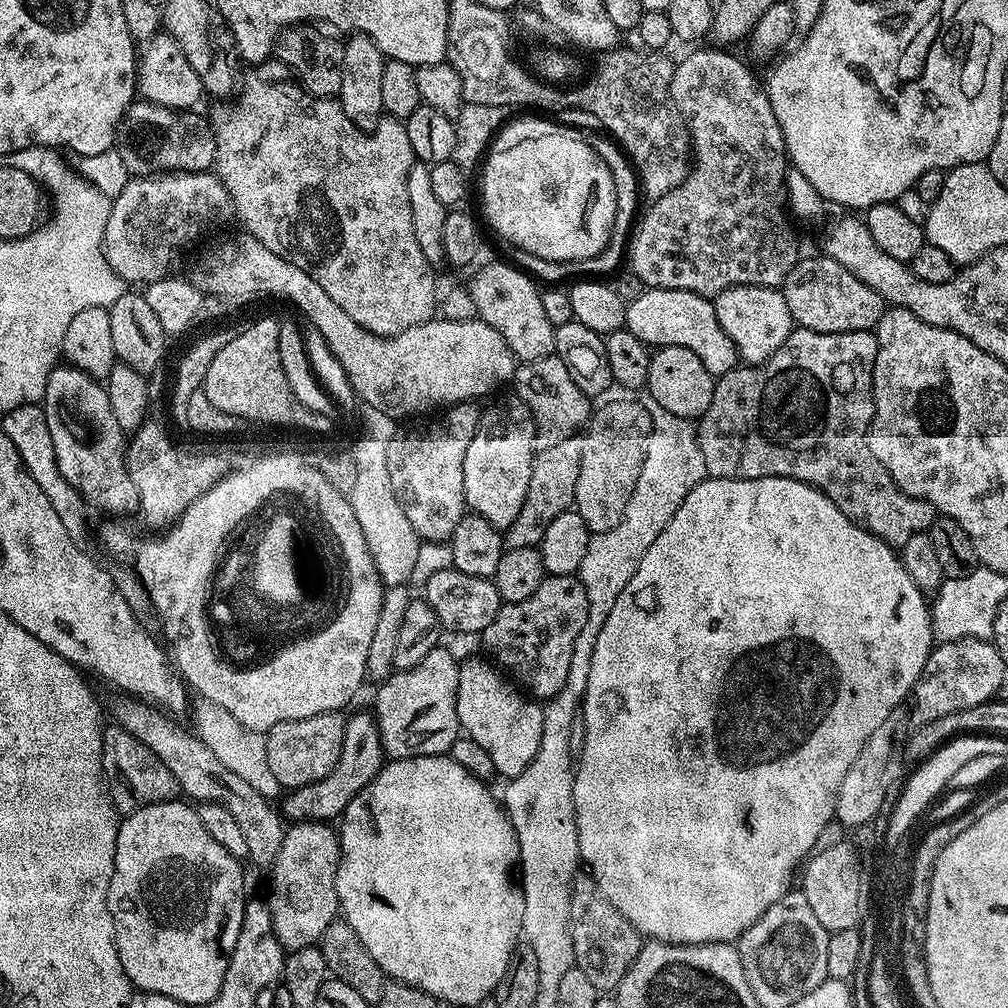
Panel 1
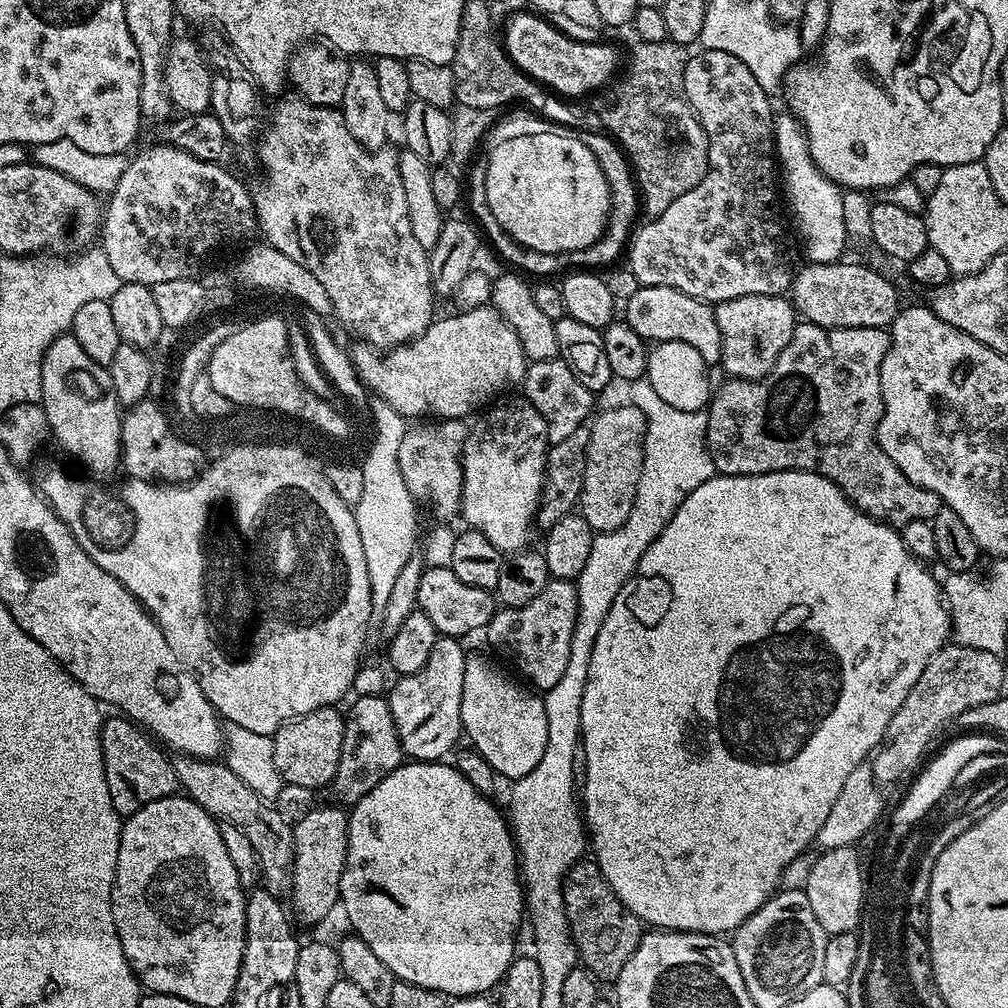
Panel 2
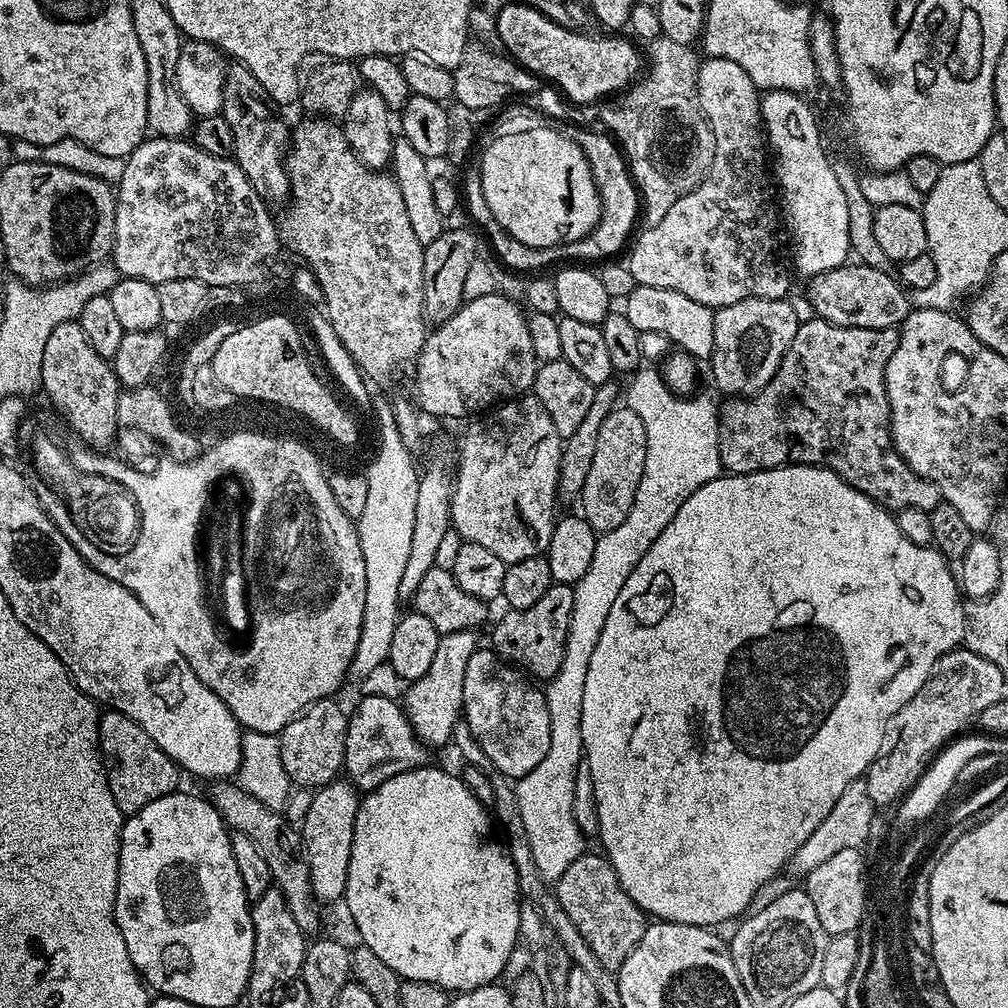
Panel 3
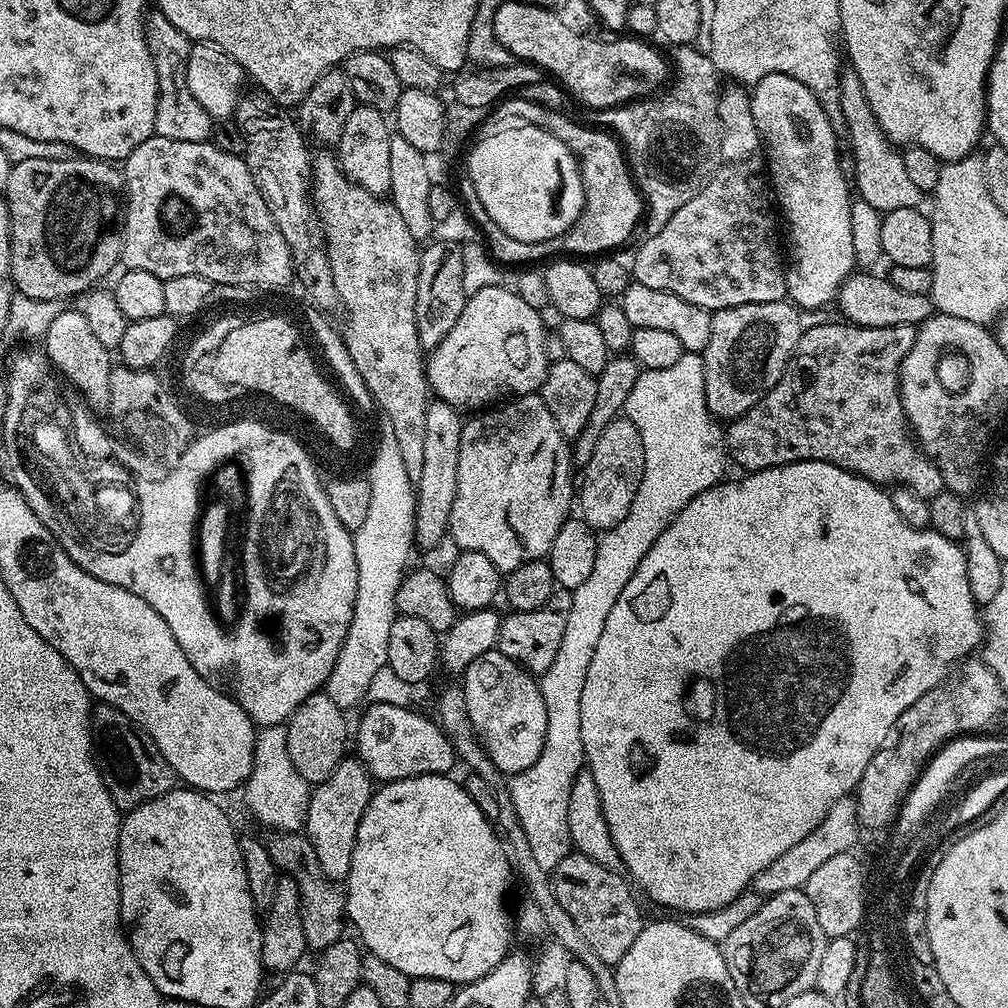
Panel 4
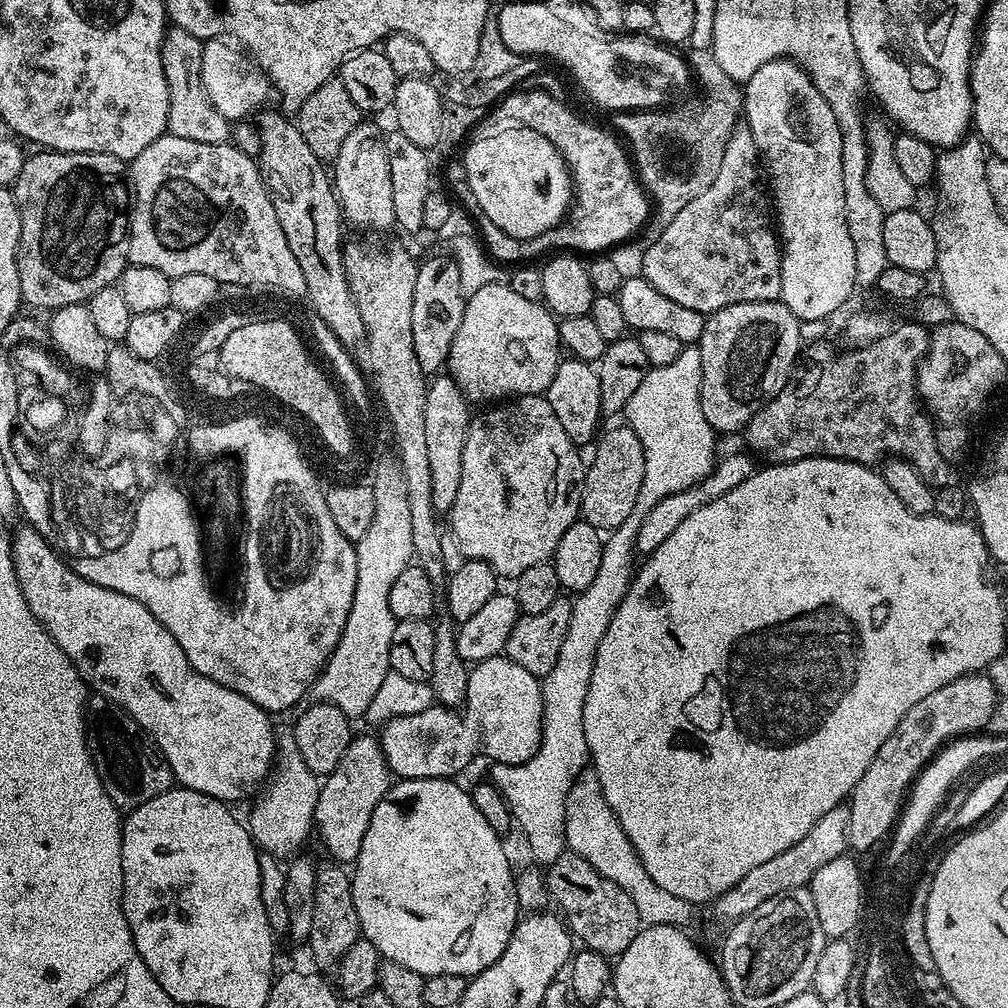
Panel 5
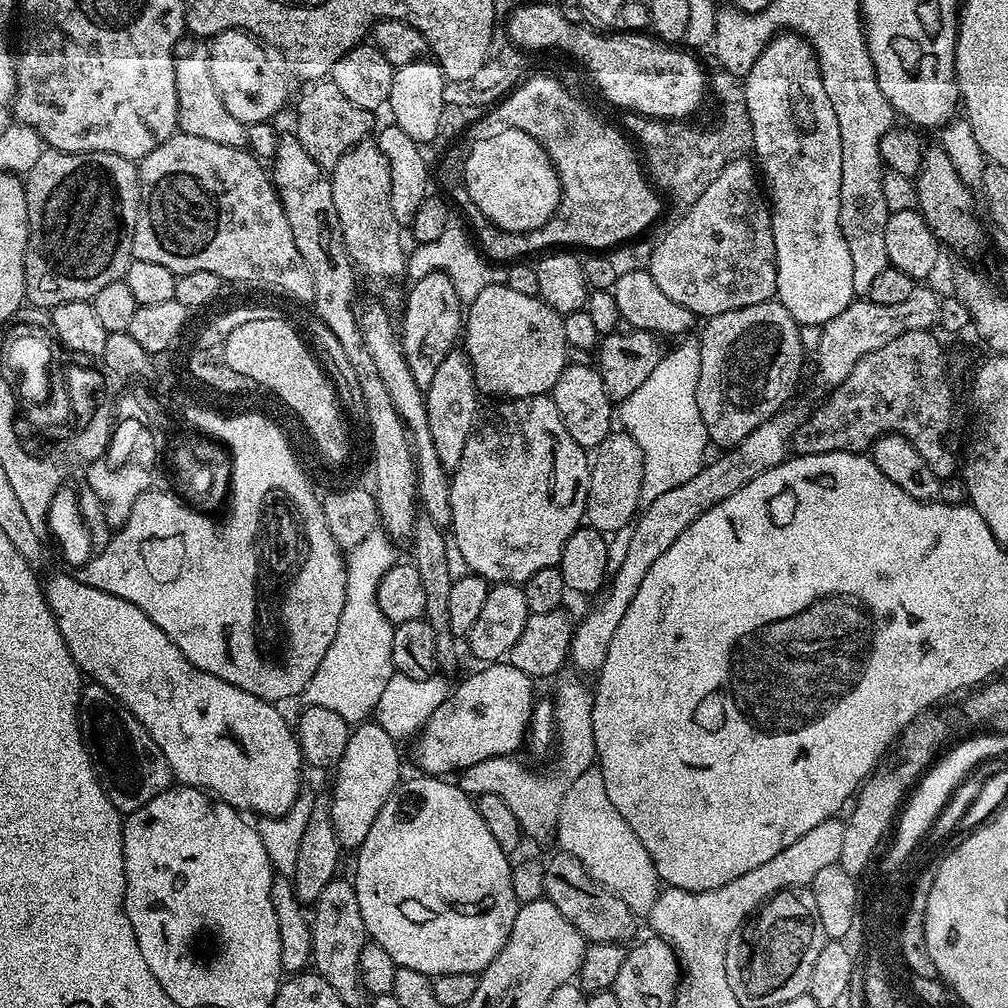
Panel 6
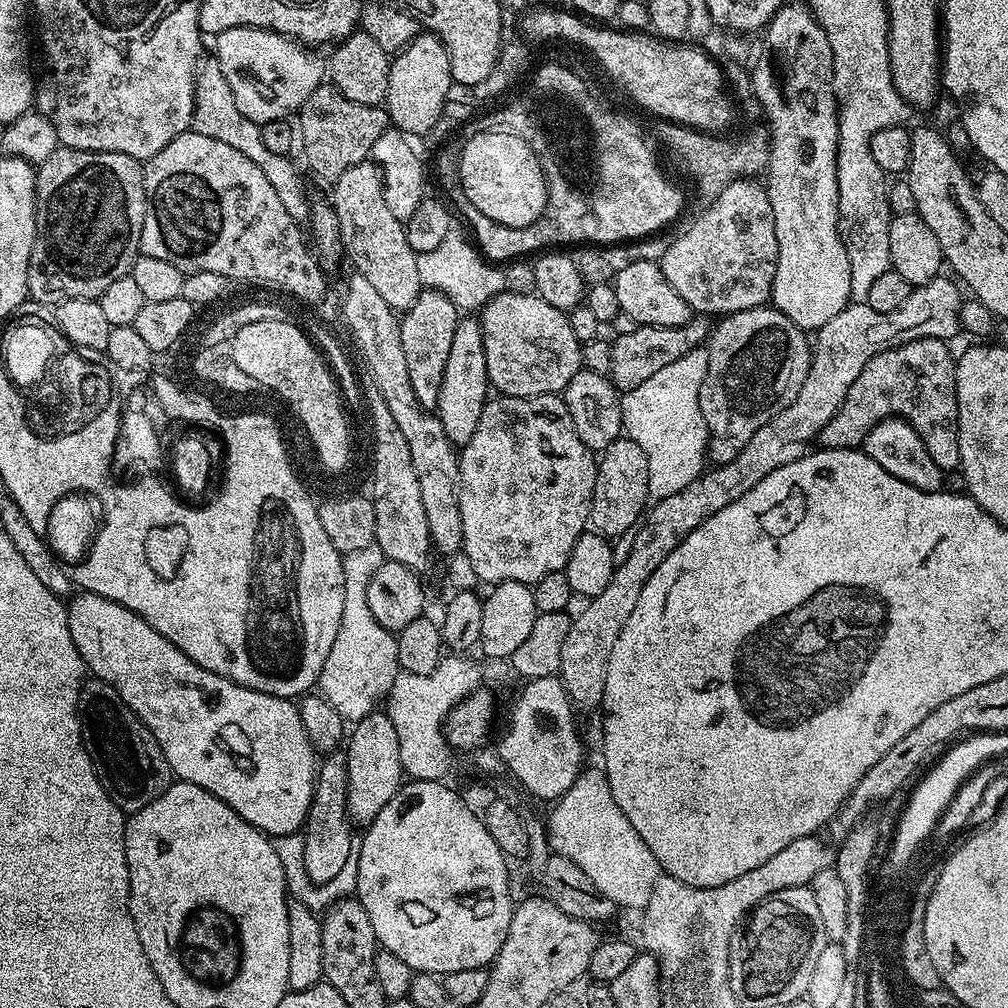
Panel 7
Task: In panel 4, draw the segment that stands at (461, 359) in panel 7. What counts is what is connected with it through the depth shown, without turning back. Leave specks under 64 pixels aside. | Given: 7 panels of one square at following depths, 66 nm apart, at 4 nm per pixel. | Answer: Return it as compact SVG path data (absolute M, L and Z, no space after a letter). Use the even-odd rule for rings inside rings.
M433 399L426 414L425 456L422 478L416 480L416 539L415 547L435 550L448 534L450 510L454 510L454 494L458 490L458 446L462 442L464 420L457 409Z

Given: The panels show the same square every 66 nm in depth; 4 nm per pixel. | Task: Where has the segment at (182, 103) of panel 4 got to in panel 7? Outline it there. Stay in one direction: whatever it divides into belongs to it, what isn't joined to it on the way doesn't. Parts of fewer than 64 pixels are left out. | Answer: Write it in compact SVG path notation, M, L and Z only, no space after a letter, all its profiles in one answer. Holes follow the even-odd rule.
M201 59L196 74L194 98L196 105L192 115L191 131L206 134L206 138L218 138L218 142L226 142L226 146L234 146L234 150L246 154L246 158L250 158L250 162L254 162L254 166L258 166L258 170L266 174L270 186L274 186L274 191L278 193L282 206L286 206L290 218L297 222L307 221L310 216L308 192L304 189L304 180L300 177L299 170L291 164L288 156L270 154L266 142L262 142L260 125L246 118L242 110L238 110L234 102L234 90L230 90L230 82L226 82L226 74L222 74L222 66L216 59Z

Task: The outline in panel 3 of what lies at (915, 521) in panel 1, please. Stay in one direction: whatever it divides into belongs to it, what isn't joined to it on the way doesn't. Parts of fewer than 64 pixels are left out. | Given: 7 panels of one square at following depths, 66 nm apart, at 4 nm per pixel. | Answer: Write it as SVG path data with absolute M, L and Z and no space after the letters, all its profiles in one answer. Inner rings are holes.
M819 318L805 319L801 323L800 329L794 334L794 342L790 350L786 350L784 361L780 368L766 382L766 386L761 392L756 392L752 396L743 398L728 398L719 405L720 421L718 422L718 450L720 451L720 462L723 471L728 474L741 476L747 472L761 472L767 468L782 468L785 464L812 464L816 468L829 468L834 474L838 474L854 490L866 494L874 502L878 502L882 507L889 510L899 510L901 508L917 508L923 512L930 513L942 500L938 486L926 478L922 478L910 470L910 466L898 454L898 450L892 444L892 423L890 422L890 398L886 394L886 366L890 362L890 354L898 350L900 333L895 327L886 329L856 329L846 326L832 325L826 320Z

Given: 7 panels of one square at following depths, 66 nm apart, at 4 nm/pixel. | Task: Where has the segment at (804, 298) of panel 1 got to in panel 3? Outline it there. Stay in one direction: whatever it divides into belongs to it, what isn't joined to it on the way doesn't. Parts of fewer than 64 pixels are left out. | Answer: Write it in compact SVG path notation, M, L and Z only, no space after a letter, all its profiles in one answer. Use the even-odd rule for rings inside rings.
M849 262L842 267L813 277L808 298L819 319L832 325L856 329L886 329L899 327L911 312L908 293L893 276L859 262Z

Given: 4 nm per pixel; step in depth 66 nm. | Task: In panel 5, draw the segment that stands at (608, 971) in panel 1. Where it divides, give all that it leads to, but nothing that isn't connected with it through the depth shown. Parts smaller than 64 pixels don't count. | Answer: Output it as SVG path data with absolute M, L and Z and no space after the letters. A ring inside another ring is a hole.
M567 850L547 867L546 872L548 872L546 878L548 890L551 896L558 901L561 908L559 911L568 925L569 931L577 941L582 940L585 943L583 945L589 951L602 953L609 958L619 956L627 946L630 946L630 942L641 930L642 921L637 906L620 886L598 874L584 858L580 858Z

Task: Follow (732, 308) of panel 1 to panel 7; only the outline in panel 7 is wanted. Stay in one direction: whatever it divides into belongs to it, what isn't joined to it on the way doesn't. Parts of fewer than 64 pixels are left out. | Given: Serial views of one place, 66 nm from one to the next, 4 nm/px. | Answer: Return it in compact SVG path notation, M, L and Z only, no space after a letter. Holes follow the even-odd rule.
M771 306L732 312L715 321L706 341L706 378L700 391L702 418L708 427L706 456L713 465L738 458L742 446L778 410L786 410L798 398L812 365L813 345L804 336L805 329Z

